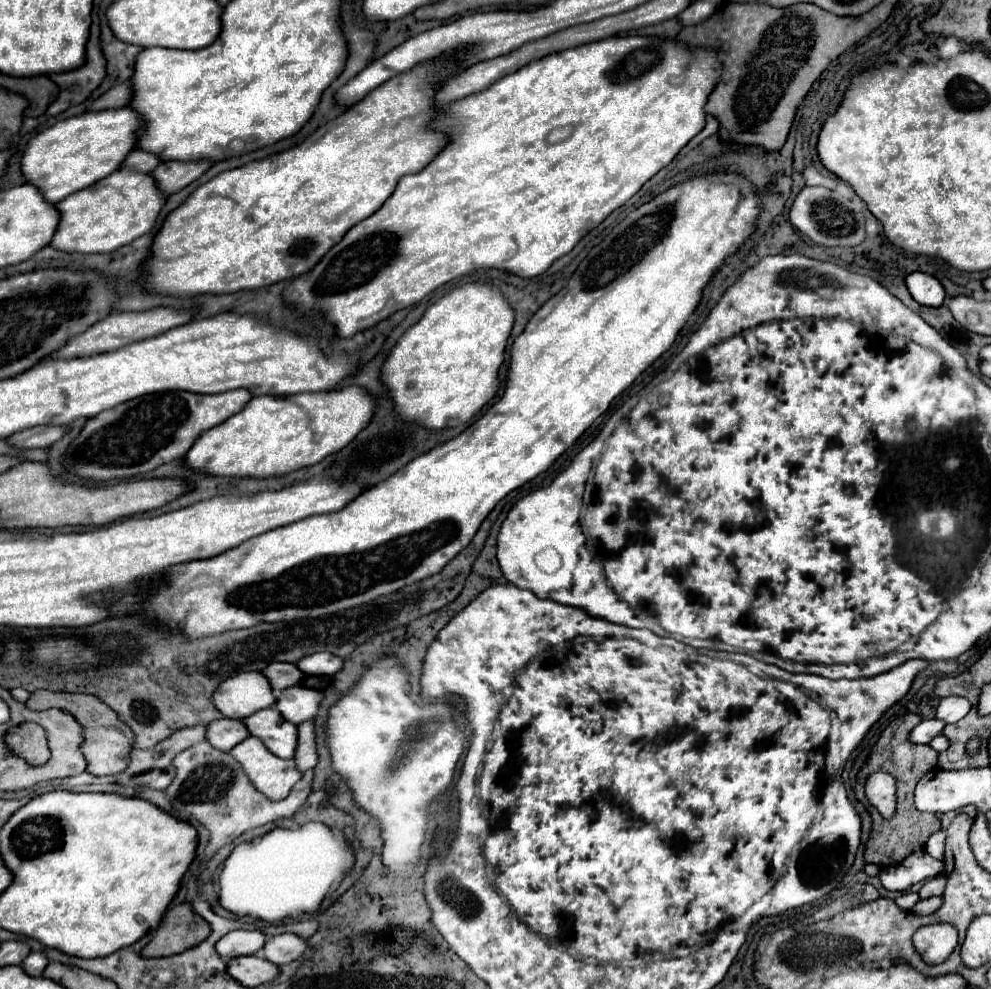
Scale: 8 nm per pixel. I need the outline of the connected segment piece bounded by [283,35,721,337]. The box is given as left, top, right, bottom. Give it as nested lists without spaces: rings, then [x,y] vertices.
[[[625,35],[625,37],[607,37],[601,41],[593,41],[587,45],[579,45],[573,49],[565,49],[559,53],[551,53],[539,61],[531,61],[519,71],[501,77],[497,83],[487,87],[485,91],[473,93],[457,103],[451,103],[435,121],[435,127],[451,135],[451,143],[419,173],[405,175],[397,183],[393,195],[383,203],[379,211],[371,217],[363,219],[337,243],[321,263],[307,275],[295,279],[285,291],[283,297],[287,301],[295,301],[303,311],[323,309],[325,317],[337,325],[337,333],[341,337],[351,337],[353,333],[373,327],[381,319],[387,319],[399,309],[405,309],[417,301],[421,301],[427,293],[437,289],[439,285],[465,275],[479,267],[497,267],[511,271],[519,277],[537,277],[545,273],[551,263],[565,253],[569,253],[583,235],[595,229],[611,211],[621,207],[627,199],[631,199],[645,181],[649,181],[659,169],[667,167],[673,157],[705,127],[705,103],[711,91],[717,85],[721,75],[721,55],[711,47],[695,47],[689,49],[685,43],[677,39],[667,39],[663,35]]]

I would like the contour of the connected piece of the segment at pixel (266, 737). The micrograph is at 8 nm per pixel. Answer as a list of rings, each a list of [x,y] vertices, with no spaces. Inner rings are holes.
[[[273,707],[257,711],[255,715],[245,719],[245,725],[251,735],[259,737],[265,747],[281,757],[281,759],[293,759],[297,749],[297,725],[285,721],[279,711]]]

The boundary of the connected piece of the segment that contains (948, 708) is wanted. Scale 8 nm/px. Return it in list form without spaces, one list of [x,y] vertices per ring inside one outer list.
[[[945,697],[937,707],[937,719],[945,723],[957,723],[971,709],[971,703],[965,697]]]

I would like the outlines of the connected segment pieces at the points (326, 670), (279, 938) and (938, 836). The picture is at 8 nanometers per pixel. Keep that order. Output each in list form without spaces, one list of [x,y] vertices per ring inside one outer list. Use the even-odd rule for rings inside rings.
[[[317,653],[301,659],[297,665],[307,675],[335,675],[337,671],[343,669],[343,659],[329,653]]]
[[[283,933],[283,935],[275,935],[271,937],[261,955],[265,955],[267,961],[275,963],[275,965],[287,965],[291,961],[297,961],[305,951],[307,951],[307,941],[295,933]]]
[[[937,831],[929,837],[927,845],[925,845],[925,851],[935,857],[935,859],[943,859],[943,851],[945,851],[945,831]]]

